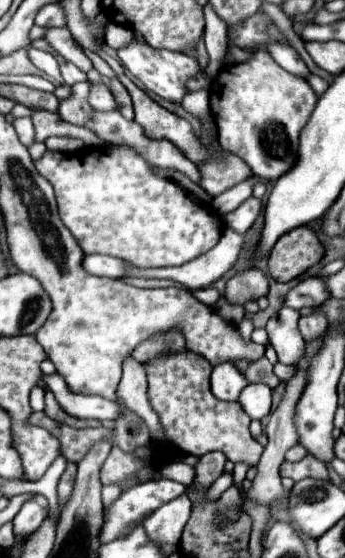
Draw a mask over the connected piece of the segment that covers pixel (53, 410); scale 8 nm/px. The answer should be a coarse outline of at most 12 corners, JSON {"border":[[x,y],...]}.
{"border":[[45,390],[45,414],[73,428],[101,426],[65,414],[51,390]]}

